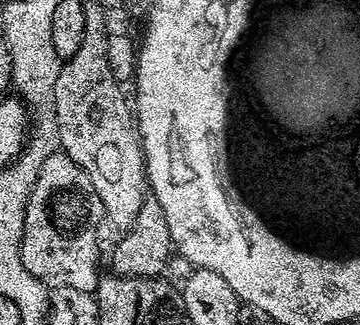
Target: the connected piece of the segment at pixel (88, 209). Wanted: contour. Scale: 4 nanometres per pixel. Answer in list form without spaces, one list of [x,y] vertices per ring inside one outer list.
[[[52,151],[44,159],[36,183],[30,192],[24,215],[22,258],[28,271],[41,277],[47,286],[62,285],[94,293],[98,273],[98,232],[107,220],[104,203],[92,187],[92,179],[66,152]]]

